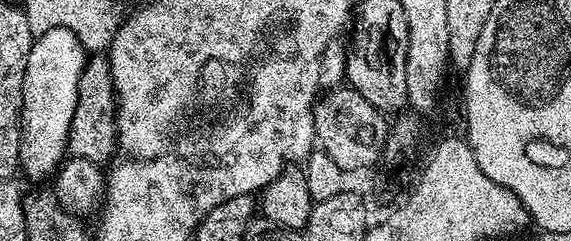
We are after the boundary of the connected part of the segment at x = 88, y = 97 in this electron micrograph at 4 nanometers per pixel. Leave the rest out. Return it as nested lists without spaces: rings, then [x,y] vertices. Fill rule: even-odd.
[[[93,54],[84,64],[84,72],[78,81],[78,105],[70,125],[68,149],[75,158],[100,165],[107,164],[117,154],[116,90],[112,88],[110,65],[103,54]]]

